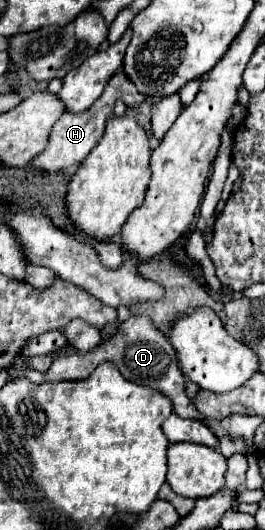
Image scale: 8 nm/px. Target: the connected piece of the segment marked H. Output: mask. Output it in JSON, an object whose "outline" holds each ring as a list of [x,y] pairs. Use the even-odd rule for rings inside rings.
{"outline":[[[120,72],[120,74],[114,74],[110,78],[110,82],[106,84],[106,90],[102,92],[102,96],[92,104],[90,110],[82,112],[82,114],[70,114],[70,112],[64,112],[58,122],[52,126],[52,134],[50,134],[50,140],[46,144],[46,148],[36,154],[30,162],[28,162],[28,168],[30,170],[42,170],[42,172],[60,172],[64,168],[70,168],[70,166],[78,166],[88,154],[90,150],[96,146],[96,142],[102,138],[102,132],[104,132],[104,124],[106,124],[106,118],[112,116],[112,110],[114,110],[114,102],[122,98],[126,102],[128,108],[136,108],[142,100],[146,100],[146,96],[142,96],[134,84],[130,84],[130,80],[126,80],[126,76]]]}

